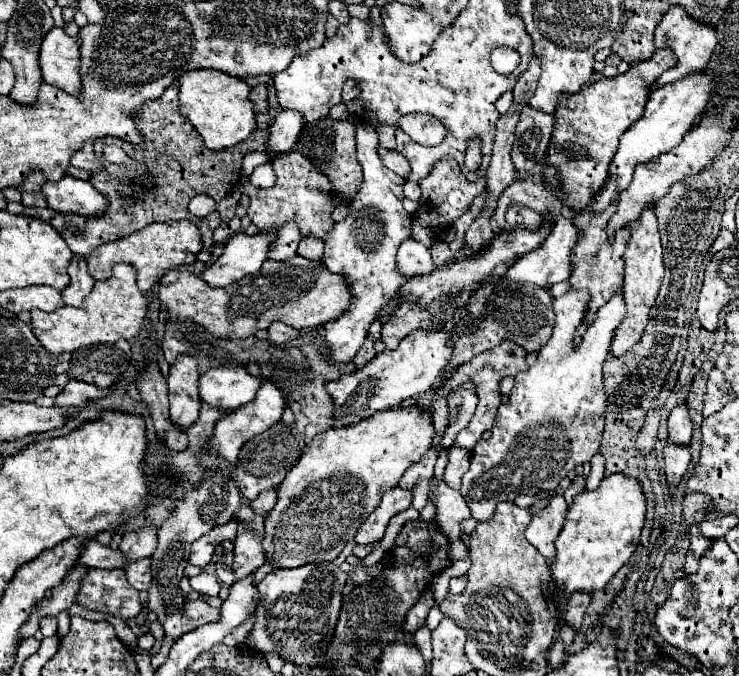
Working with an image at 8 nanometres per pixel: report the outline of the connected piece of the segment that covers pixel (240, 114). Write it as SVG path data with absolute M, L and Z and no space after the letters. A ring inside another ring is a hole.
M193 70L179 80L179 104L185 118L197 128L203 136L203 142L209 150L225 150L243 142L255 128L255 104L249 102L251 86L225 72L217 70Z

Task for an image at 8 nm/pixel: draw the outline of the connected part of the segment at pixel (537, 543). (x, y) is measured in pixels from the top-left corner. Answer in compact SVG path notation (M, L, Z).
M555 494L549 506L539 510L525 530L525 538L547 558L547 562L553 562L555 558L553 542L565 524L567 512L569 512L569 506L565 498Z

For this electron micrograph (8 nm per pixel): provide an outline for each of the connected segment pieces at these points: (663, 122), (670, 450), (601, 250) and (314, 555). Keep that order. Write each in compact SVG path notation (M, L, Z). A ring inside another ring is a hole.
M695 74L693 78L683 78L683 80L677 80L675 84L665 84L651 94L643 116L629 130L625 130L619 138L619 152L615 152L615 156L609 164L607 182L593 196L593 214L595 216L599 216L603 210L607 210L611 206L613 198L631 184L633 168L637 164L647 162L647 160L659 156L661 152L671 150L673 146L677 146L681 142L683 134L691 130L691 126L695 124L695 118L705 108L711 92L713 92L713 86L711 86L709 76Z
M667 442L663 446L663 460L665 460L665 476L667 476L667 484L671 488L675 488L683 474L687 472L687 466L691 462L691 452L687 446L683 444L675 444L675 442Z
M615 202L613 206L601 214L601 218L577 218L575 226L579 228L579 240L575 244L575 248L571 250L571 288L573 290L587 290L589 292L589 304L587 304L587 312L585 312L585 320L578 327L575 332L575 344L579 344L582 336L587 330L587 326L593 322L597 310L607 304L615 292L623 286L623 266L625 266L625 248L627 248L627 242L629 242L629 230L627 228L621 228L617 234L615 234L615 240L613 244L609 246L607 244L607 222L609 218L613 216L615 212Z
M415 406L391 408L385 412L381 410L359 424L329 428L327 432L313 438L313 442L305 446L299 462L289 470L277 488L277 504L267 514L263 548L269 564L273 564L277 570L299 568L309 562L333 562L341 554L343 546L355 538L367 514L379 506L381 496L397 486L403 472L431 448L431 438L431 414Z

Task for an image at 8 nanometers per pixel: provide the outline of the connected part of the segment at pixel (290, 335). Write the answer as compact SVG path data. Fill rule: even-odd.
M273 322L267 328L267 332L269 332L269 342L273 342L273 344L285 344L285 342L299 336L299 332L295 328L291 328L291 326L283 324L283 322Z

